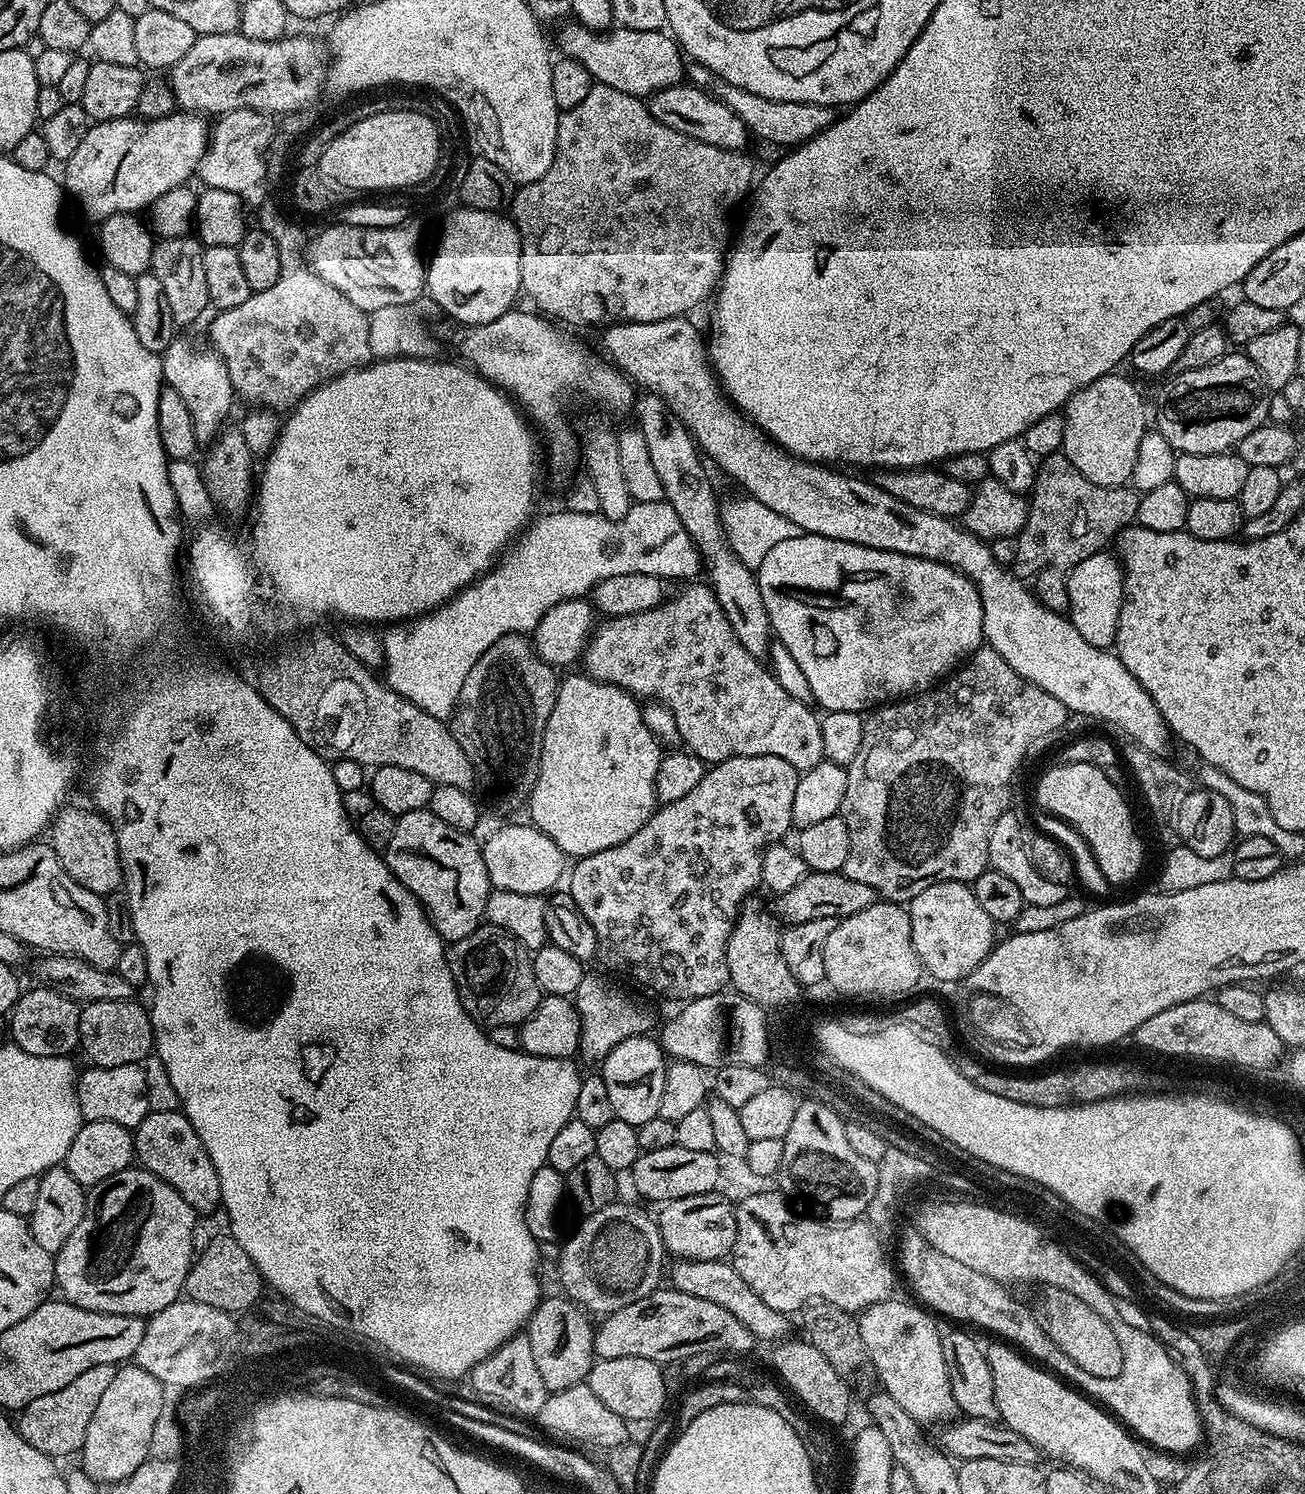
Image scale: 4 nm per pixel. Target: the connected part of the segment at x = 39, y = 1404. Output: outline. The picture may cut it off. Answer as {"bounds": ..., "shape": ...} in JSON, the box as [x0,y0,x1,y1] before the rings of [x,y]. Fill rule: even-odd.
{"bounds":[19,1364,116,1458],"shape":[[[115,1364],[92,1366],[79,1374],[68,1386],[35,1398],[19,1413],[20,1437],[30,1442],[34,1450],[42,1450],[42,1454],[53,1458],[68,1456],[71,1452],[79,1453],[86,1442],[86,1429],[90,1427],[90,1418],[94,1418],[94,1409],[102,1399],[102,1393],[110,1386],[116,1369]]]}

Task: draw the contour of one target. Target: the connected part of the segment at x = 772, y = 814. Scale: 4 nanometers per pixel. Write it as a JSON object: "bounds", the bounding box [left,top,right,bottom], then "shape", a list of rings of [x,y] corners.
{"bounds":[566,756,801,1002],"shape":[[[732,756],[711,765],[702,782],[686,798],[665,804],[668,812],[657,807],[653,812],[656,820],[650,817],[652,824],[645,822],[642,830],[626,838],[626,842],[598,854],[579,857],[573,868],[571,865],[566,888],[578,910],[586,914],[586,922],[594,926],[599,963],[604,963],[603,967],[617,977],[629,976],[642,987],[660,996],[673,996],[679,1002],[724,992],[729,983],[726,946],[745,903],[740,892],[756,876],[756,853],[781,843],[788,828],[793,827],[794,790],[798,790],[800,777],[801,773],[786,758]]]}

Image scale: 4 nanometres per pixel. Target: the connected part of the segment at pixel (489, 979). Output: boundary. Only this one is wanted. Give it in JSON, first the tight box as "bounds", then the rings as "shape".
{"bounds":[447,926,542,1029],"shape":[[[481,926],[476,928],[466,938],[455,941],[454,946],[447,949],[448,965],[456,977],[456,989],[460,995],[462,1006],[477,1024],[485,1029],[507,1024],[521,1025],[538,1010],[542,993],[538,986],[538,978],[534,978],[534,966],[529,949],[519,944],[510,933],[501,928]]]}

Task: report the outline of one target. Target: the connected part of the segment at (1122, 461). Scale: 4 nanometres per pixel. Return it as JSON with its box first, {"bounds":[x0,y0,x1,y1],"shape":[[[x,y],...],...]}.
{"bounds":[1062,374,1150,488],"shape":[[[1109,374],[1090,382],[1071,396],[1062,409],[1064,456],[1070,458],[1074,470],[1078,470],[1082,478],[1090,478],[1094,486],[1123,488],[1131,481],[1139,446],[1150,424],[1139,390],[1120,375]]]}

